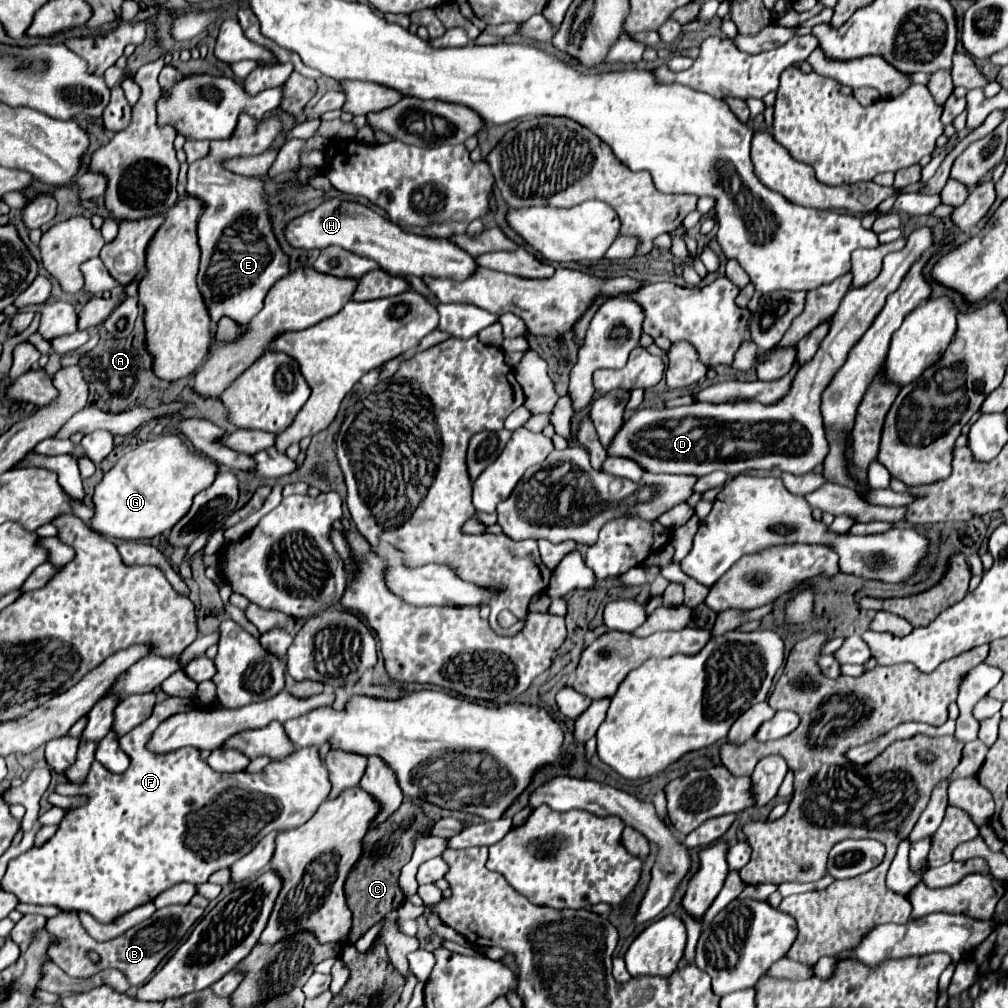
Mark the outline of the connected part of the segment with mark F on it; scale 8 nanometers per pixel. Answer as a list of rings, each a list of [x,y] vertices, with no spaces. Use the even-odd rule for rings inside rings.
[[[166,698],[156,704],[150,718],[132,728],[120,738],[120,748],[130,756],[130,768],[124,774],[112,774],[98,762],[92,764],[90,774],[82,786],[60,784],[58,794],[90,796],[86,806],[70,808],[60,822],[60,830],[42,846],[12,858],[2,878],[2,888],[28,904],[54,904],[60,910],[84,910],[98,922],[112,922],[132,908],[154,900],[160,892],[180,882],[206,882],[208,876],[220,868],[232,866],[246,856],[266,834],[284,832],[304,824],[330,792],[326,766],[318,758],[318,750],[302,748],[282,762],[270,762],[262,772],[248,774],[218,774],[200,760],[196,748],[180,748],[168,754],[146,752],[150,732],[162,720],[176,712],[192,710],[194,702],[186,698]]]

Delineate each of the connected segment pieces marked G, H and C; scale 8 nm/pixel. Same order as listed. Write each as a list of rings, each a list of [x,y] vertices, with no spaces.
[[[158,436],[140,444],[132,452],[124,454],[98,482],[94,490],[94,516],[90,520],[90,528],[98,534],[104,534],[114,540],[142,540],[154,538],[156,534],[164,534],[170,530],[192,506],[192,498],[208,488],[216,478],[216,466],[212,462],[202,460],[192,454],[178,436]]]
[[[326,198],[318,208],[294,218],[286,226],[286,238],[294,248],[304,248],[304,250],[342,246],[344,250],[374,260],[388,274],[466,280],[466,276],[472,276],[478,270],[474,258],[466,250],[456,248],[454,242],[406,234],[386,216],[378,214],[372,206],[352,200]]]
[[[406,802],[402,804],[384,824],[374,828],[366,834],[366,846],[362,844],[362,856],[350,870],[346,878],[346,902],[352,910],[352,930],[348,936],[348,942],[356,942],[368,928],[378,924],[388,912],[398,908],[402,904],[402,894],[398,888],[398,874],[400,868],[410,860],[412,856],[412,836],[416,832],[424,832],[432,826],[430,820],[424,820],[420,816],[420,808]]]

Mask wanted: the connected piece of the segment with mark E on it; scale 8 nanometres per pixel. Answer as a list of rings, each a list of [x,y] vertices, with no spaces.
[[[242,114],[230,140],[210,142],[210,154],[190,164],[188,192],[206,202],[206,210],[198,222],[198,244],[202,250],[198,288],[212,322],[230,316],[238,324],[248,324],[248,320],[262,310],[268,288],[272,288],[282,276],[290,274],[290,258],[282,252],[272,228],[270,198],[264,190],[264,180],[258,176],[240,176],[224,168],[224,162],[230,158],[258,156],[268,150],[282,134],[282,128],[284,124],[278,114],[262,120]]]

